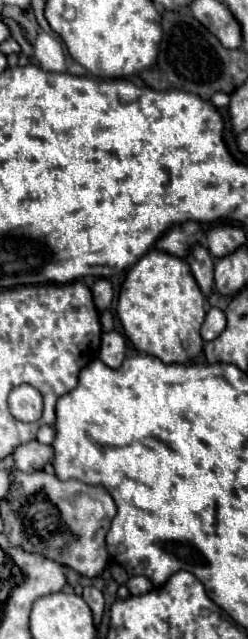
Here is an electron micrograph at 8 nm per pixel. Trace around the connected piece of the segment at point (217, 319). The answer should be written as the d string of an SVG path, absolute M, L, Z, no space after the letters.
M211 307L207 317L205 317L205 323L201 327L201 339L207 343L207 341L213 341L221 331L225 329L225 313L217 307Z

